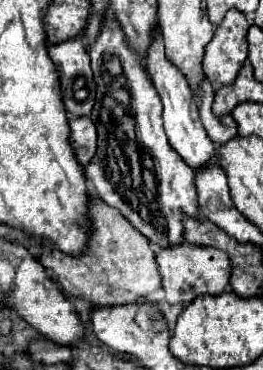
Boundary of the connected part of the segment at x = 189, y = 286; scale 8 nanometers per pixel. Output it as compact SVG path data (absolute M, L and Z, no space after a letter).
M170 247L160 249L156 257L160 277L162 277L162 289L166 293L166 301L176 305L188 305L200 295L222 295L226 289L230 289L230 277L232 277L232 265L224 251L214 247Z

